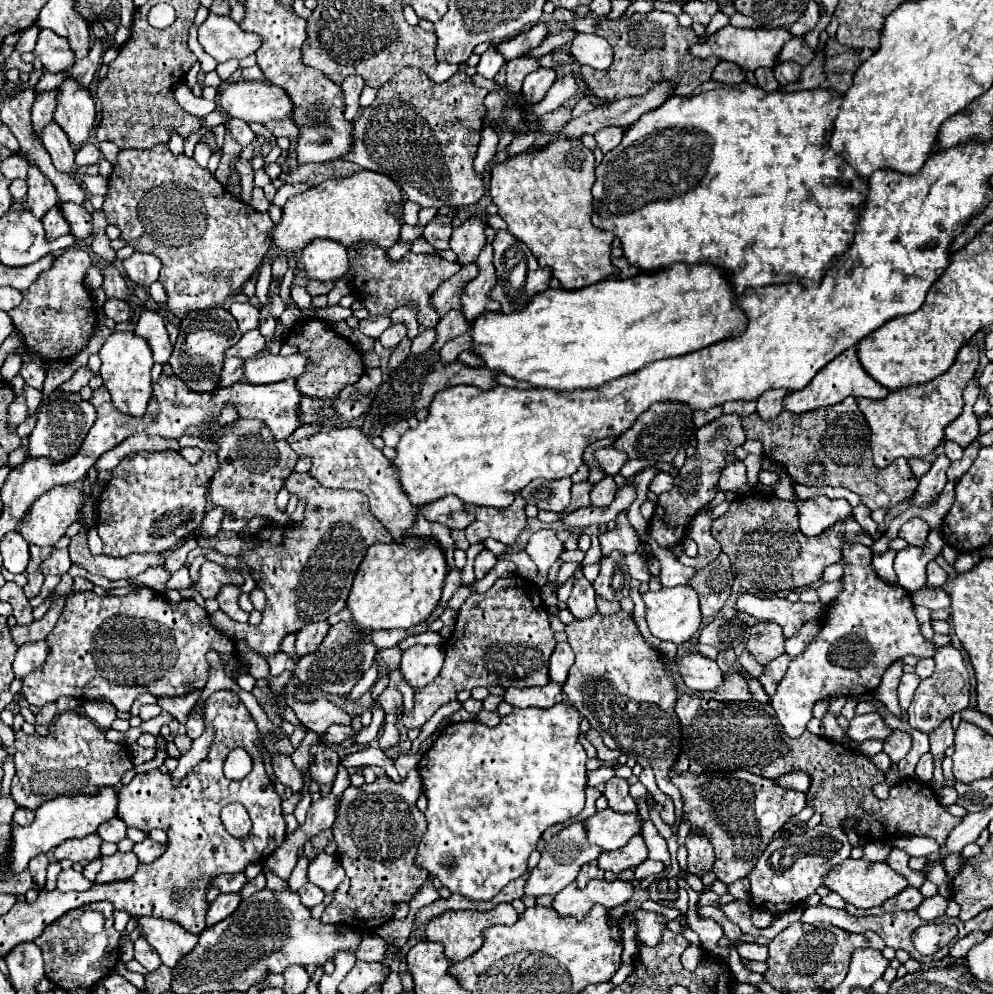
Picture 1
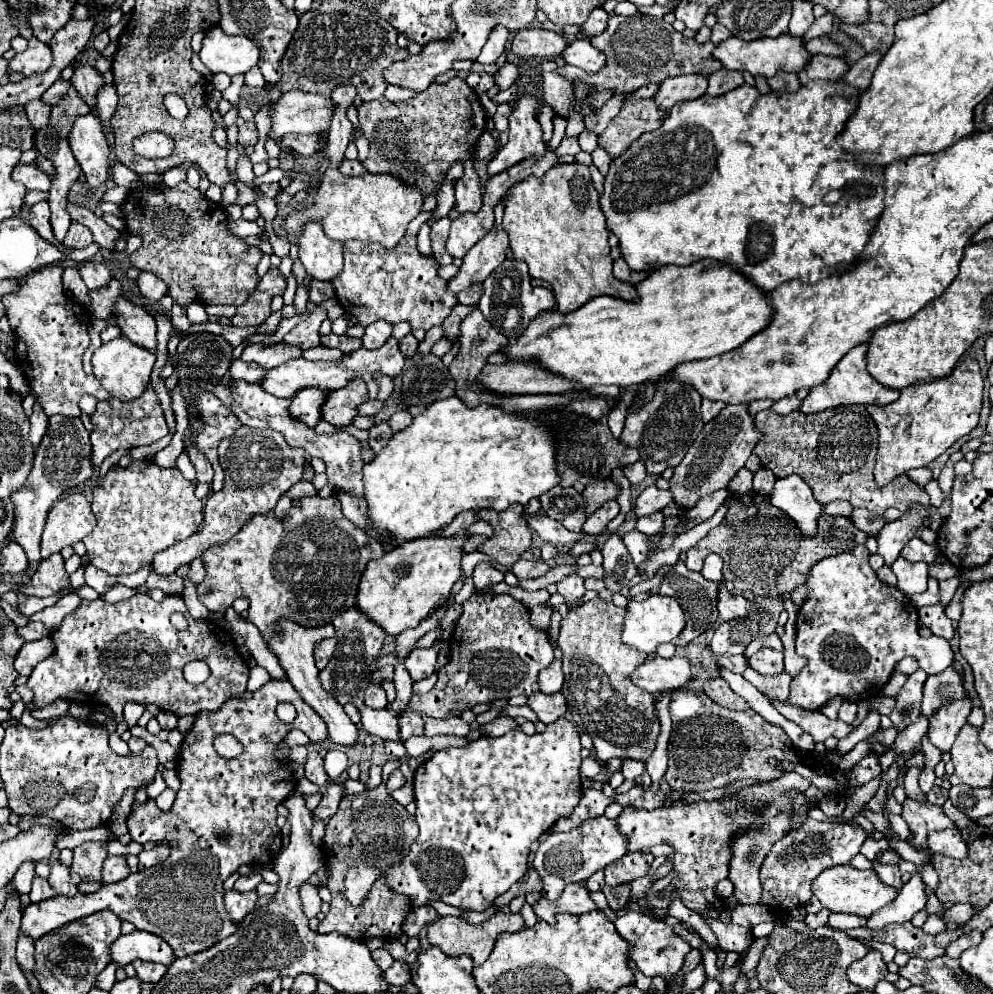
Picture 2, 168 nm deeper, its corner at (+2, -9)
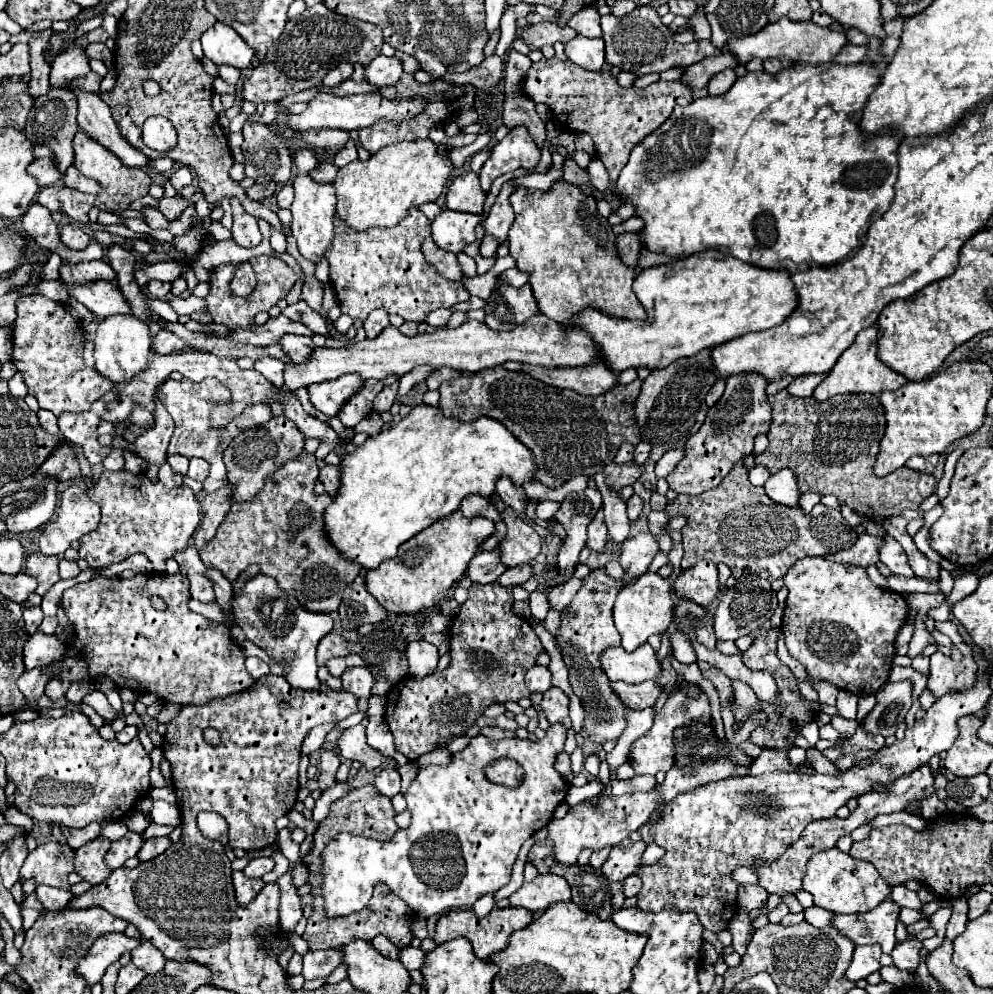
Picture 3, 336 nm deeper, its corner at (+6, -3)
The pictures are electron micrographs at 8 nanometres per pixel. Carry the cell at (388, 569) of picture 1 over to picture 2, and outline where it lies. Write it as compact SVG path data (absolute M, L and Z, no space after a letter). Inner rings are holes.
M430 536L404 542L402 546L384 552L384 556L372 560L362 574L356 596L358 608L390 636L398 636L406 628L416 628L440 608L442 600L450 598L456 580L462 576L460 560L466 540L468 536Z

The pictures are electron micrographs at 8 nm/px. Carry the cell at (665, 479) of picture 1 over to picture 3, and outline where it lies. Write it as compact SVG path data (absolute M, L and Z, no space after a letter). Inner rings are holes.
M634 494L634 496L628 500L628 504L626 504L626 506L628 506L628 518L630 518L630 520L636 520L636 518L640 516L640 512L642 512L644 500L642 500L640 496L636 496L636 494Z

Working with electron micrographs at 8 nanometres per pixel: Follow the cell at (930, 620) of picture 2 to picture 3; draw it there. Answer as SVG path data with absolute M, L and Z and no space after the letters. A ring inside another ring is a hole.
M936 622L936 630L950 636L960 654L932 654L930 656L930 678L928 688L934 698L942 698L950 692L962 692L976 682L976 662L972 658L970 646L964 644L956 624Z

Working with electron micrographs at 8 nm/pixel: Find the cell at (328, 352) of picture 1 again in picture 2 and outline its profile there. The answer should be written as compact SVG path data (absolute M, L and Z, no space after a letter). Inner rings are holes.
M362 378L352 380L346 388L334 390L328 394L328 400L322 406L324 420L334 426L348 426L358 416L358 404L368 400L368 388Z

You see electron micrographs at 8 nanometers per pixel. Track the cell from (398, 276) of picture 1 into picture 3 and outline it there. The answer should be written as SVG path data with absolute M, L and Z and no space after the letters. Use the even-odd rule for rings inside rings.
M418 208L410 210L410 214L390 230L356 232L356 230L346 230L344 226L338 226L338 218L334 220L336 220L334 242L332 242L332 248L326 252L326 260L330 262L330 282L336 290L342 314L348 314L354 320L366 320L374 308L386 308L388 314L398 314L404 320L420 318L414 322L424 322L430 312L438 308L452 308L454 304L470 298L462 282L446 280L434 266L426 262L422 254L422 242L430 234L430 220Z

